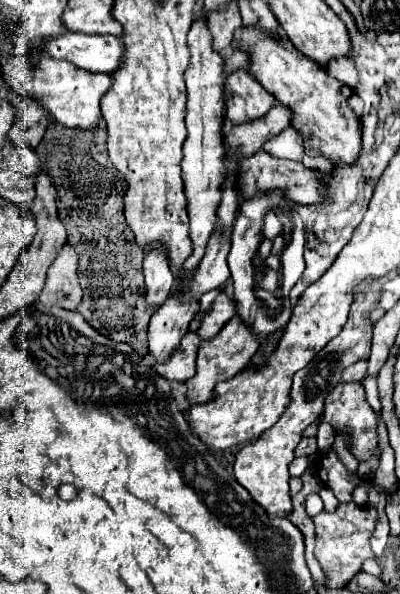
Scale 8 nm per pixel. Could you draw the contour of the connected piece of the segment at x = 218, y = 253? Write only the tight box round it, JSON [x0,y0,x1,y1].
[184,229,230,297]

